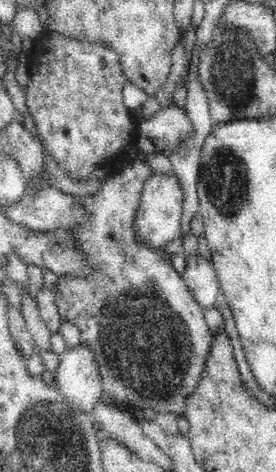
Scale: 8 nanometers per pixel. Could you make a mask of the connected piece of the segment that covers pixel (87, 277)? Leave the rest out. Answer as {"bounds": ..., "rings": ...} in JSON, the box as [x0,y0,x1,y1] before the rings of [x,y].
{"bounds":[53,158,215,418],"rings":[[[135,158],[133,162],[125,162],[110,179],[106,178],[93,196],[76,196],[75,204],[83,207],[83,220],[80,224],[68,230],[68,239],[75,243],[75,255],[79,255],[79,266],[76,272],[60,273],[53,296],[55,306],[59,311],[59,318],[75,324],[80,330],[80,343],[83,347],[89,347],[91,354],[95,355],[96,366],[99,367],[99,376],[102,382],[103,392],[107,392],[121,409],[131,411],[133,414],[141,414],[143,408],[153,408],[157,413],[171,413],[177,418],[184,416],[187,397],[195,390],[203,369],[207,362],[207,356],[211,348],[212,337],[215,332],[209,328],[204,317],[204,308],[197,303],[191,291],[187,288],[182,274],[176,271],[173,263],[173,255],[166,252],[164,246],[154,248],[154,245],[146,244],[143,237],[139,237],[137,225],[137,212],[142,195],[143,183],[147,176],[151,176],[153,169],[145,160]]]}

